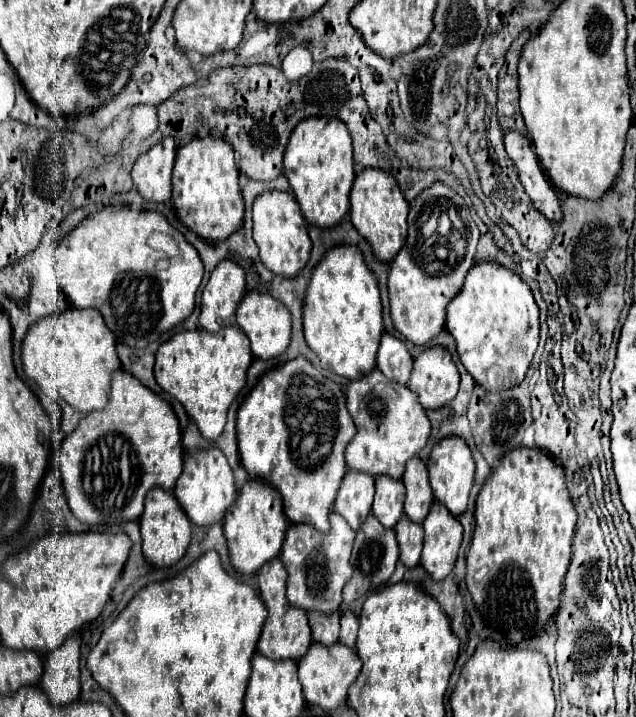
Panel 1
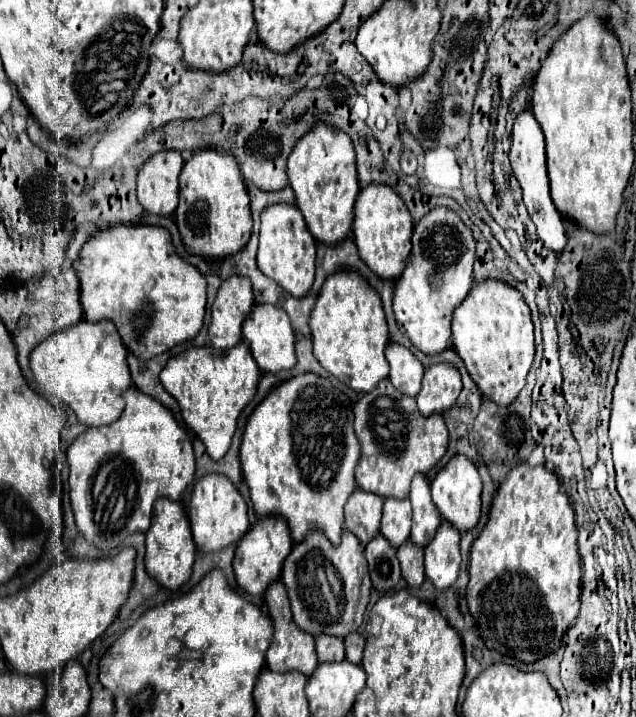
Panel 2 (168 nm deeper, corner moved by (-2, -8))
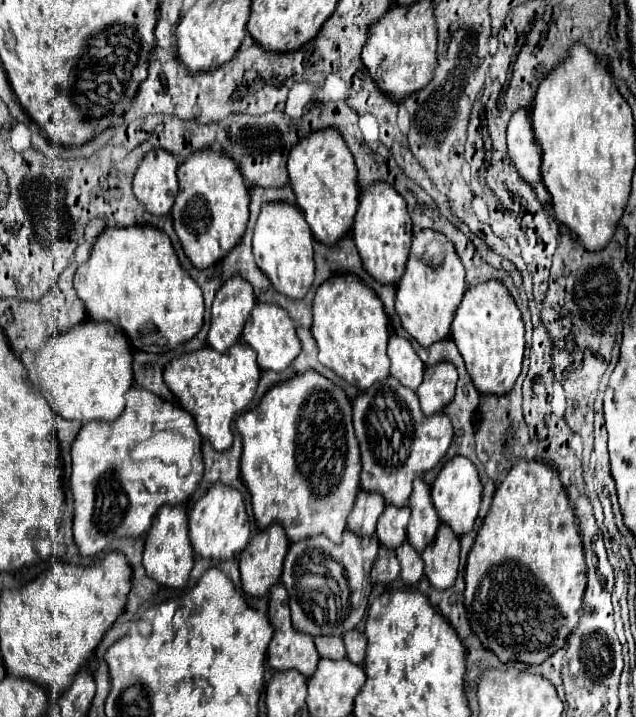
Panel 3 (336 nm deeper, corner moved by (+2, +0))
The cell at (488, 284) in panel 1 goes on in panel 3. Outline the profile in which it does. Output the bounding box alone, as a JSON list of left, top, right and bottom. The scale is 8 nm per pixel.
[452,281,524,395]

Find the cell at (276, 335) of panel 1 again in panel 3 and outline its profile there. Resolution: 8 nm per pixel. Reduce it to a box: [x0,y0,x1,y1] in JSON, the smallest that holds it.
[242,303,302,371]

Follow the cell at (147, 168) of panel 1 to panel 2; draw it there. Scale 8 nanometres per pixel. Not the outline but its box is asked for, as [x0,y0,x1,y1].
[138,151,182,215]

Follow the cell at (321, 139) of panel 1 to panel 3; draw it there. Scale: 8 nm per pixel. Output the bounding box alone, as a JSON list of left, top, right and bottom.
[288,127,360,245]

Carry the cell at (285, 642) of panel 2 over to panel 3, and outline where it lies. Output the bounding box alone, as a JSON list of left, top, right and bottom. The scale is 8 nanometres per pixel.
[268,583,318,677]

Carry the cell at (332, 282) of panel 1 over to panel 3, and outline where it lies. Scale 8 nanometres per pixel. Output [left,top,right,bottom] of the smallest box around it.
[312,275,390,391]

